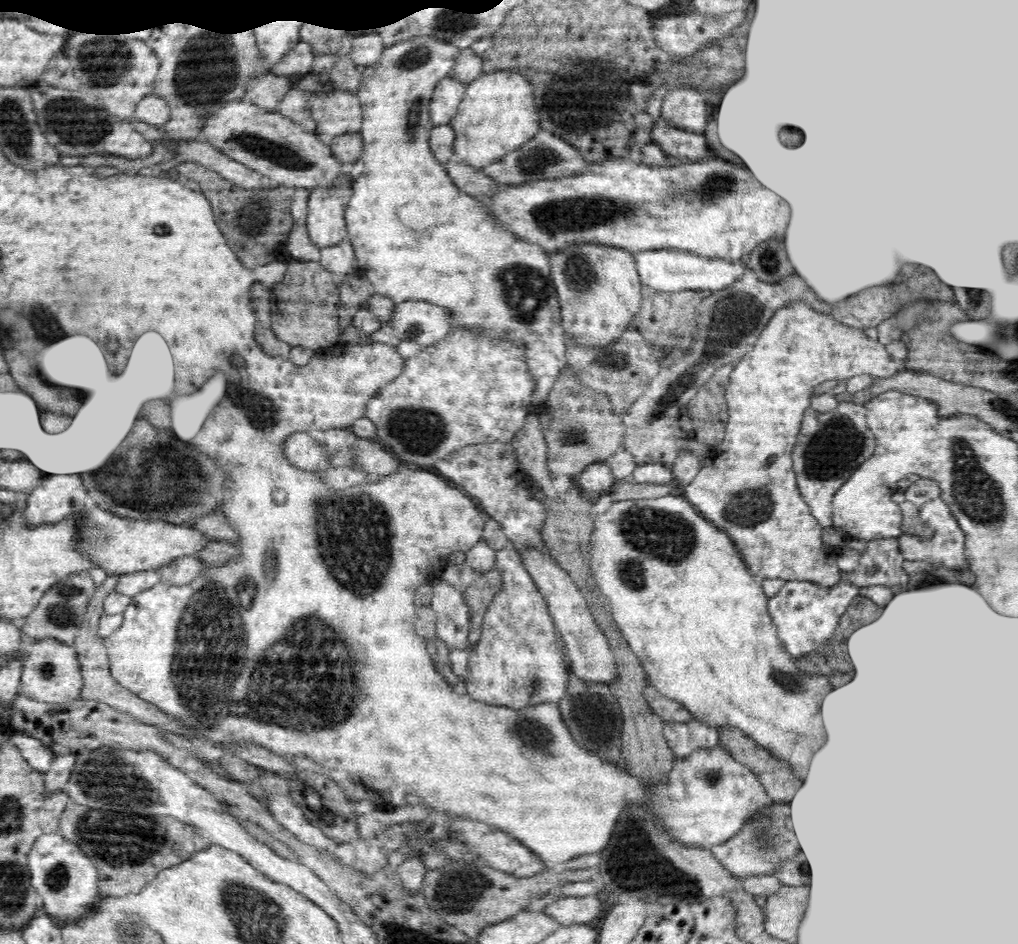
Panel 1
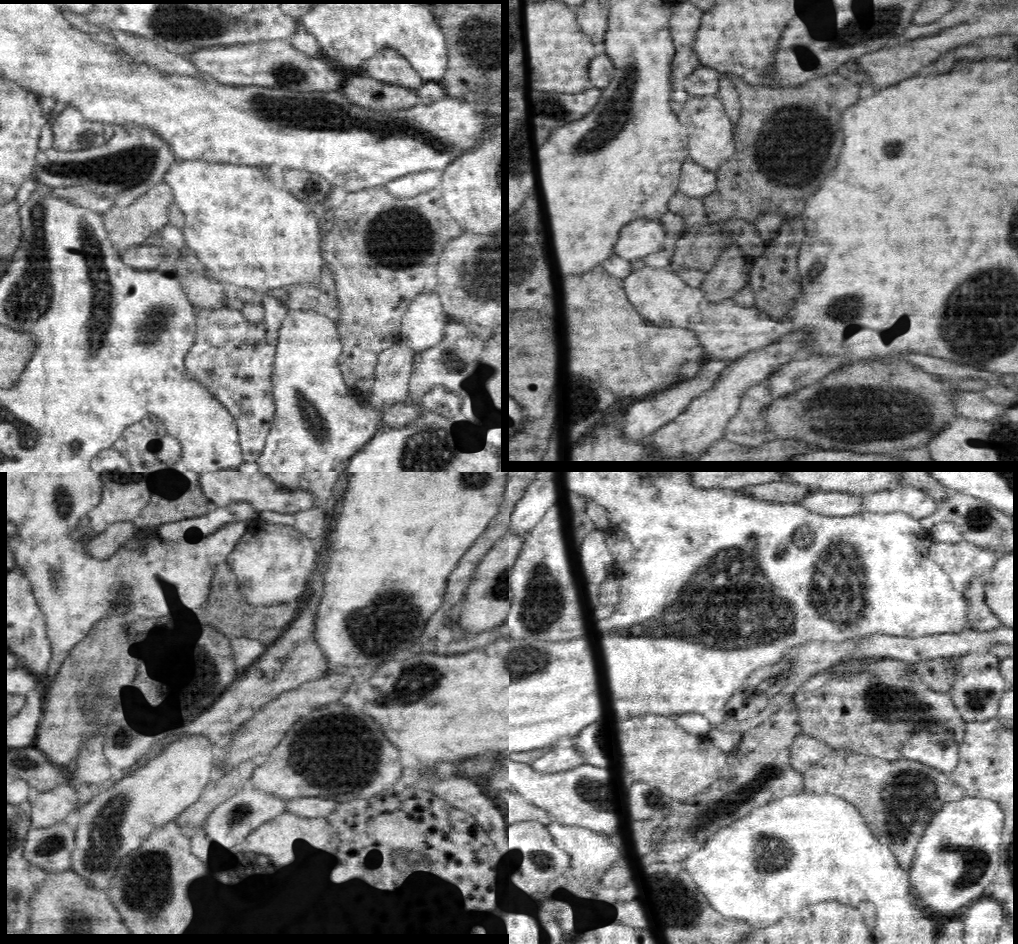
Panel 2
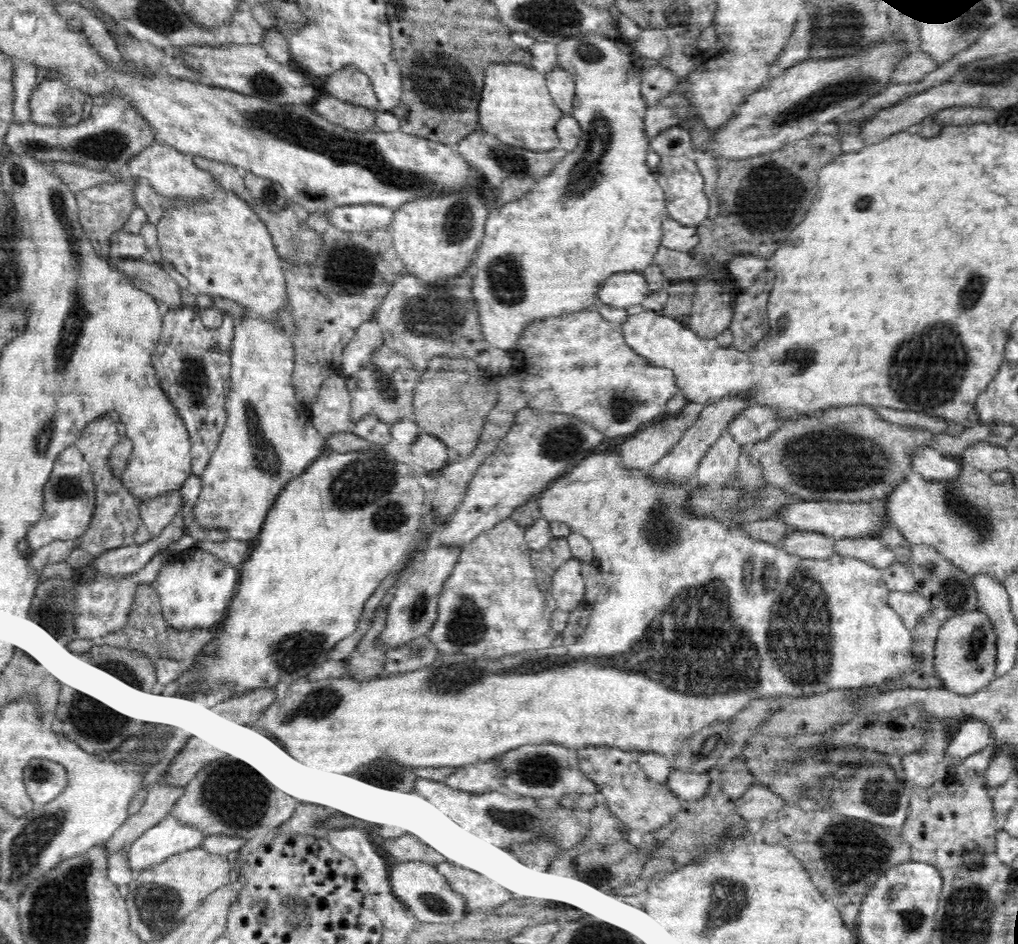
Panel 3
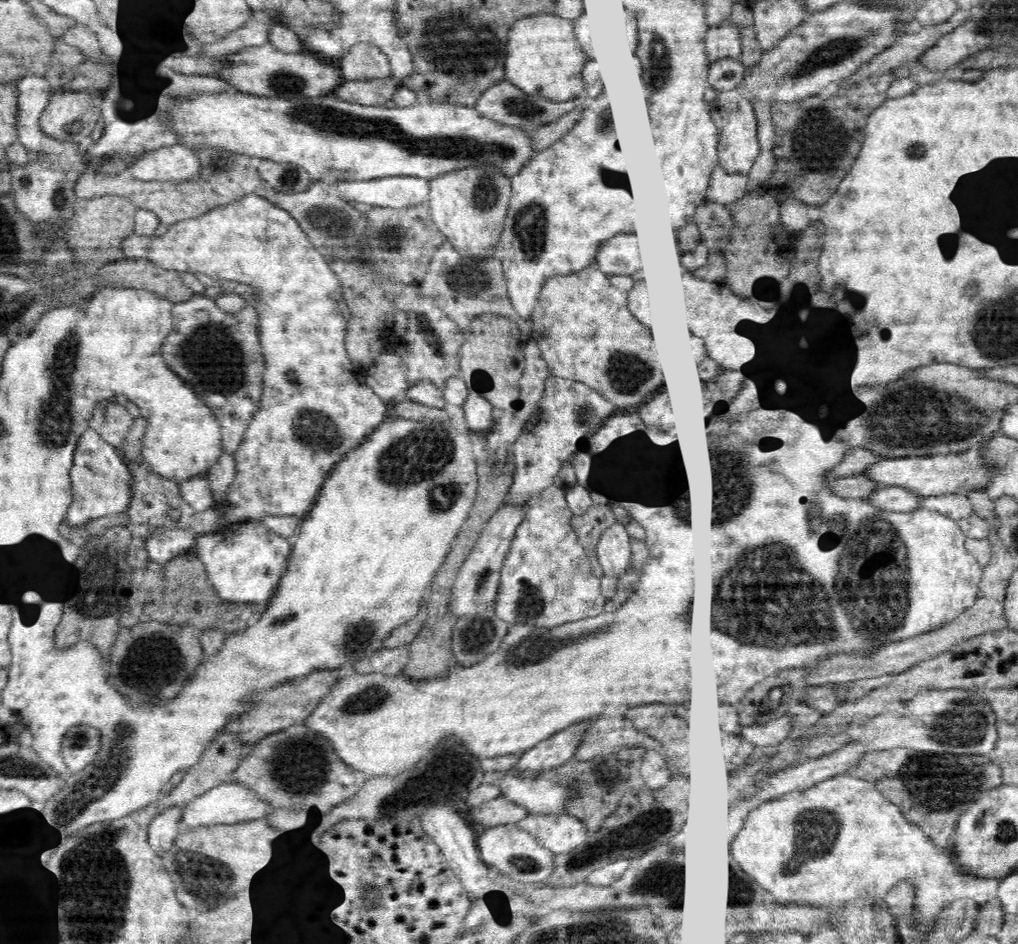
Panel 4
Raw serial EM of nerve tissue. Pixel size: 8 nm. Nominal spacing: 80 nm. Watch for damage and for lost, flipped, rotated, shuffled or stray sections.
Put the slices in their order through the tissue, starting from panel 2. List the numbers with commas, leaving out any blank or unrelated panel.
2, 3, 4, 1

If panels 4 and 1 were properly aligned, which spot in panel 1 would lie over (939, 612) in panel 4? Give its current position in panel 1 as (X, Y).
(142, 683)

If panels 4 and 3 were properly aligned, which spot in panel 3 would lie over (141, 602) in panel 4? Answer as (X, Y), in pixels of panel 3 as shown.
(96, 625)

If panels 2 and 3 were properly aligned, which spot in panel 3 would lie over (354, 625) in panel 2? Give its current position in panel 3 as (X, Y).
(269, 650)

